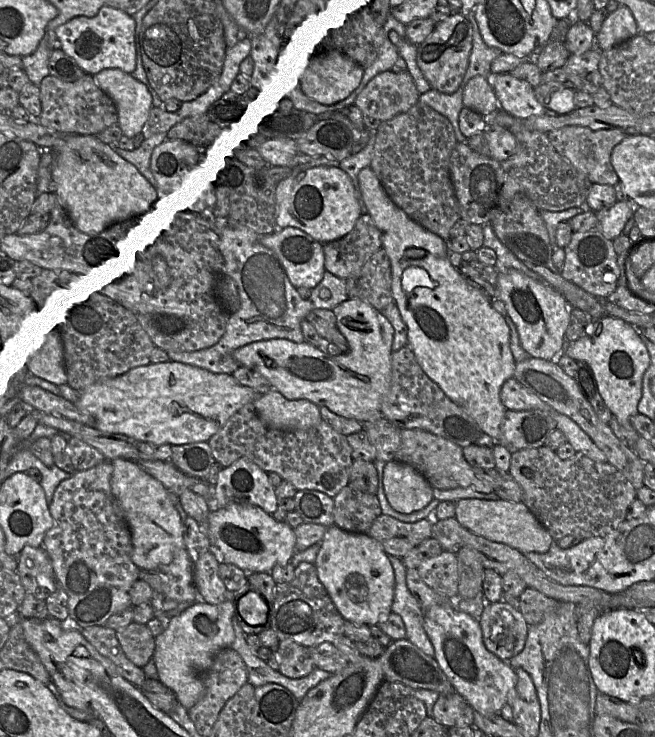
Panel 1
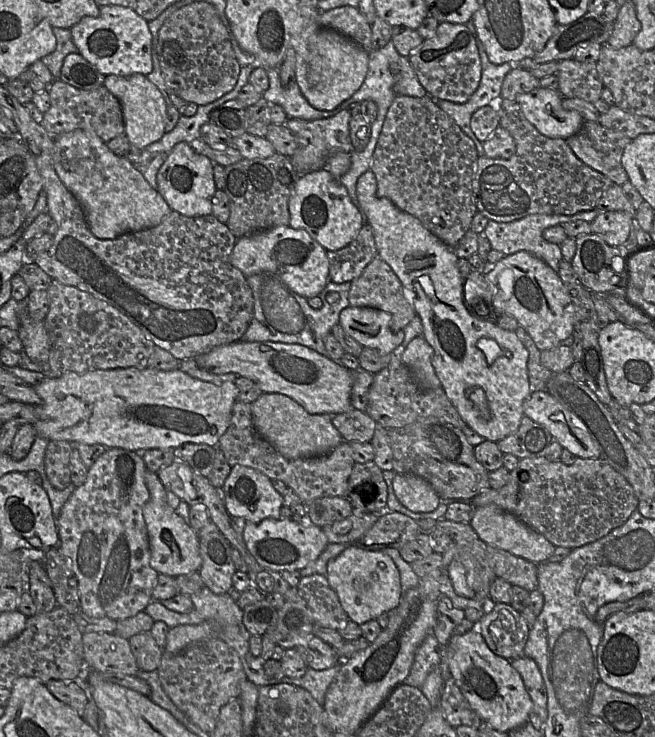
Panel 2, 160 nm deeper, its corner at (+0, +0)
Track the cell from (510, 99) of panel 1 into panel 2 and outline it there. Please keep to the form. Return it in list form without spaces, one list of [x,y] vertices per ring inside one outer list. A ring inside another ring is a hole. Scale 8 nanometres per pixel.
[[[538,87],[528,93],[517,96],[516,103],[521,107],[525,118],[548,138],[567,139],[576,134],[584,123],[584,118],[577,110],[567,110],[562,106],[563,96],[557,90]]]

